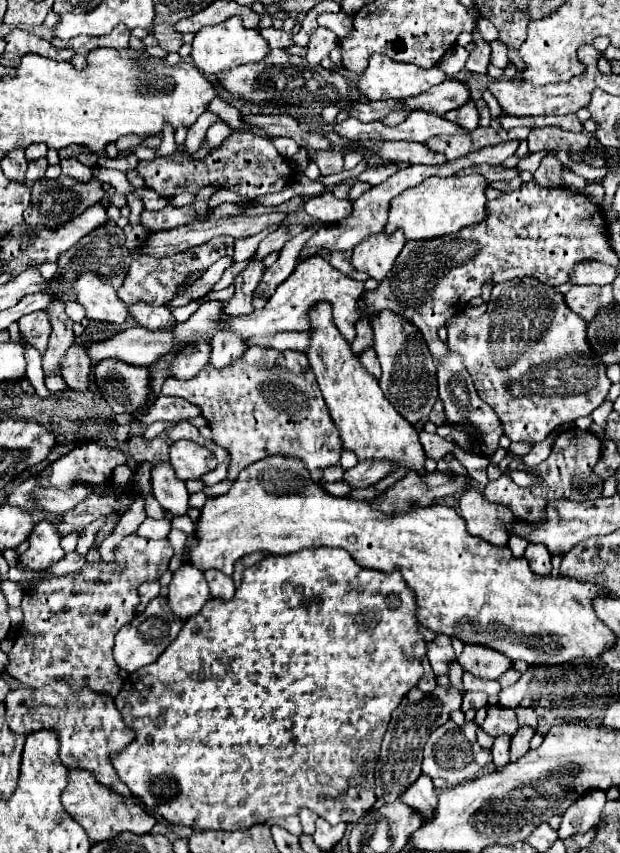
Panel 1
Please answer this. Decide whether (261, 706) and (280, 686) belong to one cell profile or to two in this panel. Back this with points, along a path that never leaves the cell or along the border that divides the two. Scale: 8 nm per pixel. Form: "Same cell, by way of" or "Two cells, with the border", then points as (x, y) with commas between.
Same cell, by way of (272, 700), (274, 690)

